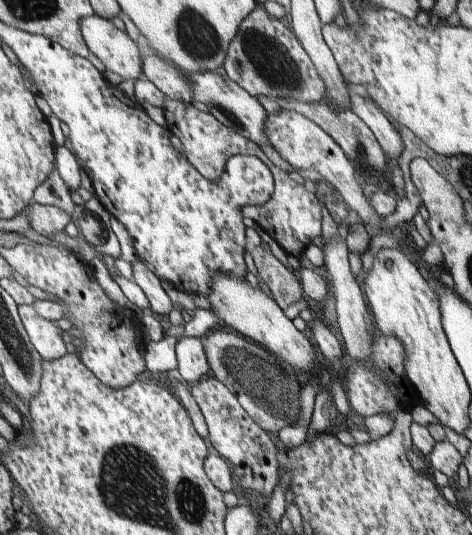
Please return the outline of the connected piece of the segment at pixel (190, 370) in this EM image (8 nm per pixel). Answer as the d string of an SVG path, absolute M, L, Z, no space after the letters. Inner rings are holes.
M183 336L175 344L177 356L177 371L179 378L184 378L190 384L197 383L208 374L209 362L200 337Z

